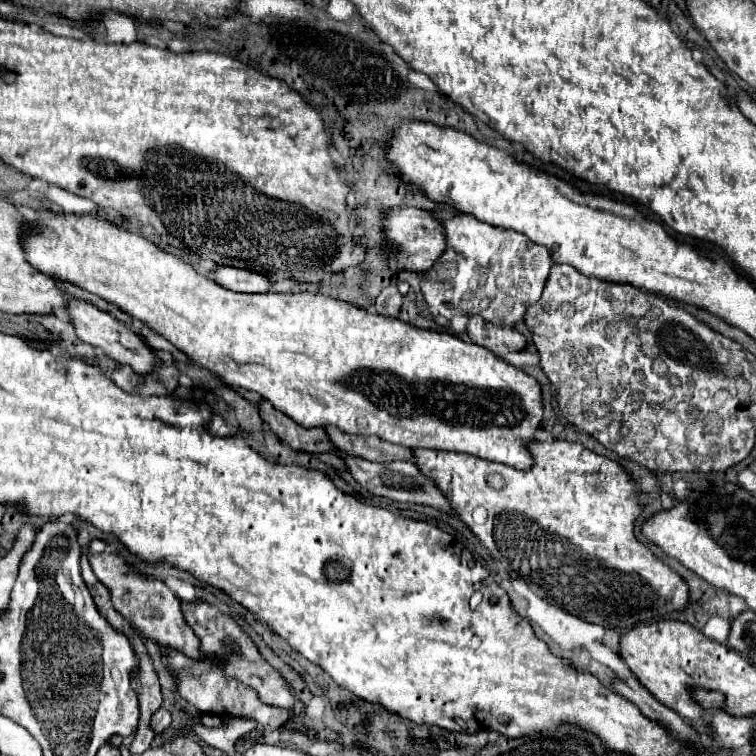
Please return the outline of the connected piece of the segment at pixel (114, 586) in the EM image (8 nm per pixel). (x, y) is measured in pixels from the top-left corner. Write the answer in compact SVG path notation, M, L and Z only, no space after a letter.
M90 553L88 561L98 581L110 591L114 609L124 619L128 619L136 629L140 629L150 641L154 641L162 653L180 651L192 661L206 661L206 657L200 651L200 639L196 637L196 633L192 631L192 627L188 627L184 619L180 599L162 581L134 575L136 571L122 557L114 553L98 553L98 555Z

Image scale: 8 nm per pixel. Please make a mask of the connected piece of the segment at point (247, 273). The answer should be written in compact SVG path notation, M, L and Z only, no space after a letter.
M220 267L214 275L214 281L230 291L244 291L244 293L266 293L272 289L270 279L262 273L238 267Z

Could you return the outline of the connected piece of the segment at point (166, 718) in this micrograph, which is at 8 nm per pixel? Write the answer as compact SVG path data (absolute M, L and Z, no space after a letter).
M164 707L160 711L156 711L156 715L152 717L152 727L156 733L162 733L170 723L172 723L172 715Z

